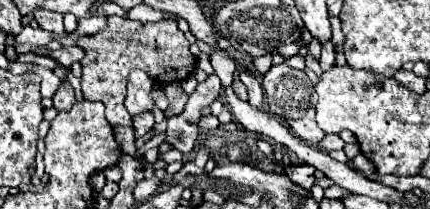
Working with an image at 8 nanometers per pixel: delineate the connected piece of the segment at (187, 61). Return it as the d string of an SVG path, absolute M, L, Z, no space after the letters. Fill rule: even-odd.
M107 16L107 28L99 30L97 34L91 36L81 36L77 40L77 46L83 48L85 56L81 60L81 92L85 100L99 100L105 104L105 114L107 114L107 122L111 122L111 126L127 126L131 128L131 114L125 110L123 100L125 100L125 84L127 84L127 76L133 68L145 70L149 76L153 76L157 82L161 84L169 84L169 82L181 82L185 80L193 70L195 70L195 56L189 52L189 42L185 40L183 32L177 28L175 20L161 20L161 22L135 22L129 20L127 16Z

